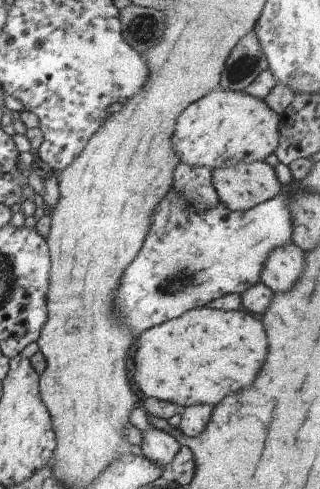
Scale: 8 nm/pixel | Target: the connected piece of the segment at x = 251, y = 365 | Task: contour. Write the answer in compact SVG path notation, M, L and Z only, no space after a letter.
M198 307L145 330L134 343L134 382L144 396L172 402L180 409L192 406L218 404L226 394L242 390L242 386L252 384L258 370L266 360L266 332L258 318L244 310L222 311L214 308Z

